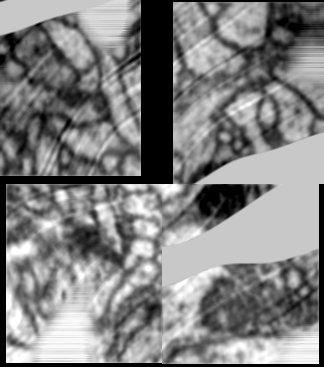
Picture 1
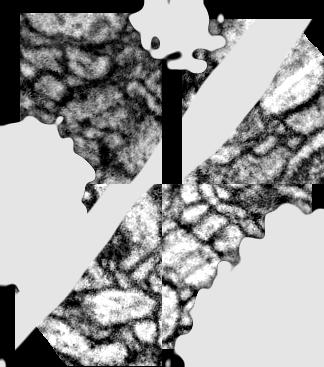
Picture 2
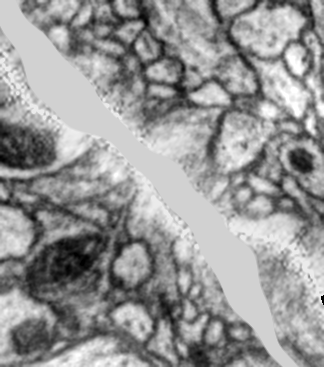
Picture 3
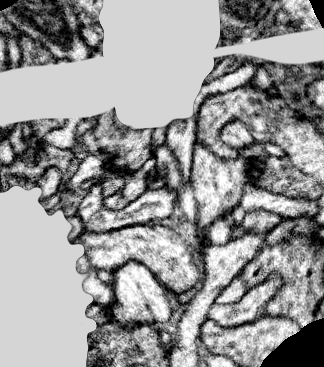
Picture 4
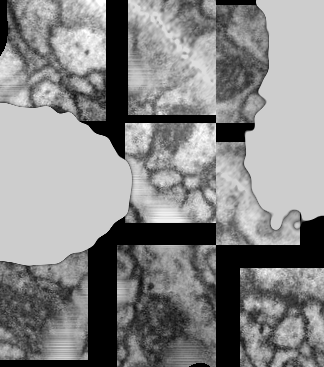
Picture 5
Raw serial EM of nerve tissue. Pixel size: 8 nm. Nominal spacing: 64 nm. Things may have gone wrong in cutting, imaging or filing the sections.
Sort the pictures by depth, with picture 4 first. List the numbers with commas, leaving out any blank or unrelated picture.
4, 1, 2, 3, 5

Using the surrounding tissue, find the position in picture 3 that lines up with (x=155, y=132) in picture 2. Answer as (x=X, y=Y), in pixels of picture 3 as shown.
(x=133, y=224)

